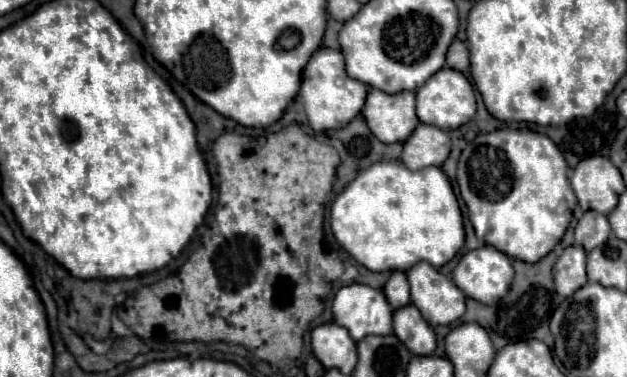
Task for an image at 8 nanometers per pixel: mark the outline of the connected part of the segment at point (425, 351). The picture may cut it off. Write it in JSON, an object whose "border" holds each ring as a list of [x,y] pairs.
{"border":[[[411,303],[393,313],[393,331],[413,355],[431,355],[435,351],[435,331]]]}

